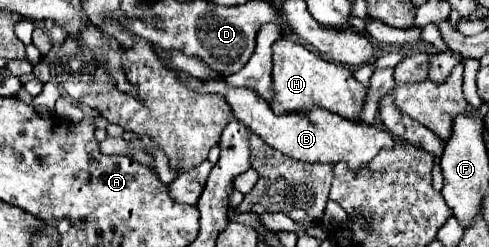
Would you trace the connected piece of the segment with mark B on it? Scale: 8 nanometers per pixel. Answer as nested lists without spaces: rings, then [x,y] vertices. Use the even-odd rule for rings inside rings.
[[[179,74],[179,78],[183,82],[189,82],[189,86],[193,86],[193,90],[221,94],[227,100],[227,104],[233,108],[233,114],[241,122],[245,122],[245,126],[249,126],[257,136],[261,136],[271,148],[283,152],[289,158],[301,160],[301,162],[309,162],[309,164],[345,162],[349,166],[349,170],[359,172],[381,150],[393,150],[397,144],[387,130],[381,130],[381,128],[375,128],[369,124],[357,126],[357,122],[345,122],[345,118],[337,118],[335,114],[325,114],[325,110],[315,110],[313,114],[275,116],[271,106],[265,104],[261,100],[261,96],[255,94],[253,90],[231,88],[225,84],[225,80],[221,80],[221,82],[193,82],[193,78],[189,78],[187,74]]]

